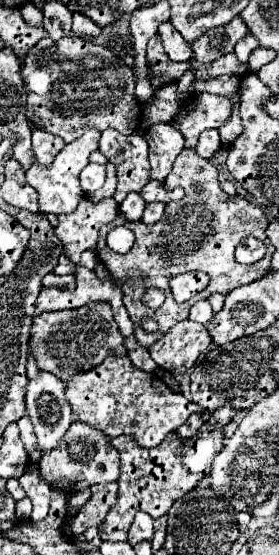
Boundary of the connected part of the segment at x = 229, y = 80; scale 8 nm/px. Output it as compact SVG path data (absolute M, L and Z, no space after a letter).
M223 75L223 77L215 77L209 81L193 81L189 85L191 93L215 93L215 95L237 95L239 93L239 77L231 77L231 75Z

